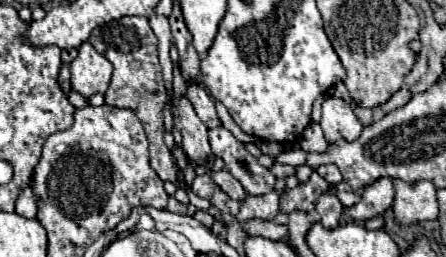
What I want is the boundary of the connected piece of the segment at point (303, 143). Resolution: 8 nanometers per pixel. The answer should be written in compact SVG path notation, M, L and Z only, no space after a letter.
M312 122L312 124L302 132L298 144L300 144L300 148L302 148L304 152L324 152L328 142L326 142L326 138L324 138L324 134L322 134L322 130L320 130L320 124L318 124L318 122Z

